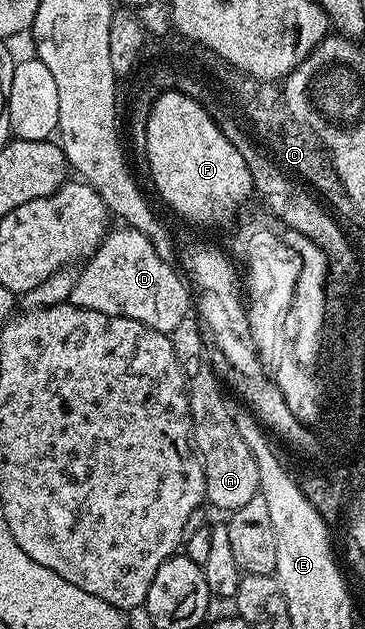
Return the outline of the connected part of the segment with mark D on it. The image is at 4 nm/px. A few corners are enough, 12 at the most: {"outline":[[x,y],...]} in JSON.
{"outline":[[110,229],[80,267],[74,306],[169,334],[186,279],[138,230]]}

